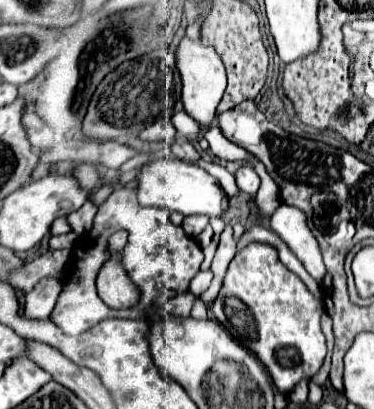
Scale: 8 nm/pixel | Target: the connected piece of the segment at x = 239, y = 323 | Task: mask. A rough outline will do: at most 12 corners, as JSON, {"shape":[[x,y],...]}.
{"shape":[[272,245],[234,255],[210,309],[280,393],[326,357],[324,305]]}

